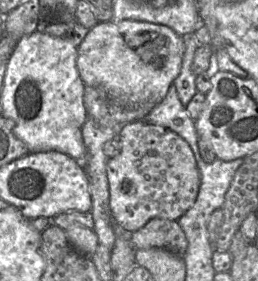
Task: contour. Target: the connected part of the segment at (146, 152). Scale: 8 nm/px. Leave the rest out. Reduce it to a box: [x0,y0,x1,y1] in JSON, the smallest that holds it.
[106,120,200,232]

